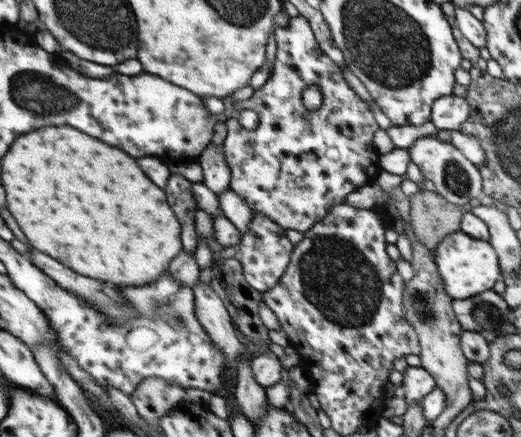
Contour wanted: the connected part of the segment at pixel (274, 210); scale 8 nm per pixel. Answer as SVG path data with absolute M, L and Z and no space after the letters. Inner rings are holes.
M296 16L296 18L290 18L288 26L277 26L275 38L277 42L277 52L271 75L266 83L258 91L254 91L254 94L249 99L235 101L233 105L235 115L225 121L227 135L226 139L224 139L223 153L231 167L231 189L236 192L238 196L242 197L253 211L266 213L270 219L276 221L276 223L282 225L284 228L292 228L292 230L305 233L311 230L320 220L326 218L327 214L332 210L332 207L344 203L350 192L356 191L360 186L378 177L378 172L381 170L381 166L379 165L380 154L377 152L373 140L374 133L378 130L378 124L376 124L376 120L374 120L370 108L364 104L364 100L358 98L358 93L354 92L352 87L346 82L346 79L344 79L342 69L338 68L338 66L332 62L331 57L320 48L319 42L315 38L314 30L311 28L307 18ZM312 84L319 86L322 93L322 104L315 111L306 109L301 101L302 91L305 87L307 88ZM242 110L254 110L254 112L258 114L259 121L254 130L247 130L238 123L236 114L240 114Z

